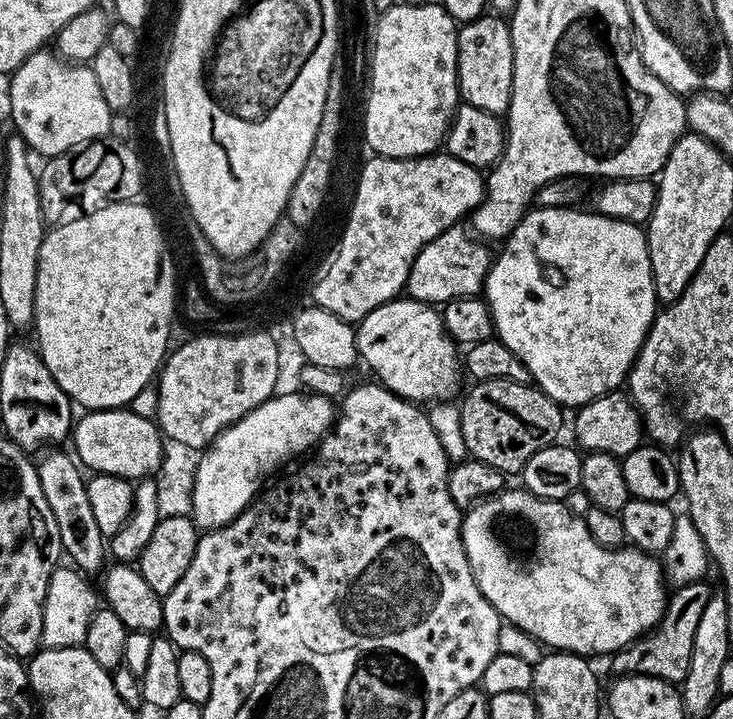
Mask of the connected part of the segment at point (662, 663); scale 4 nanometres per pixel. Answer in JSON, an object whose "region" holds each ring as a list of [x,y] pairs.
{"region":[[[701,582],[675,589],[667,597],[664,617],[660,619],[660,623],[651,632],[647,632],[645,636],[611,657],[611,675],[653,676],[659,680],[668,680],[674,685],[683,682],[688,673],[690,654],[694,646],[694,626],[698,626],[698,618],[702,618],[702,609],[713,593],[713,589],[707,588],[706,585],[707,583]]]}

